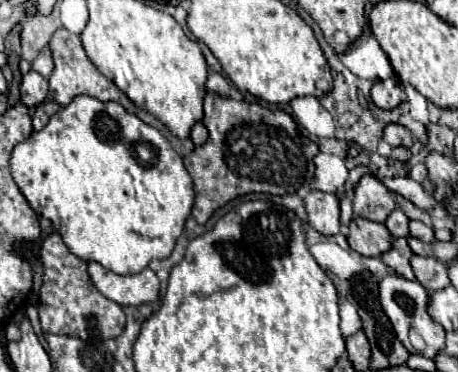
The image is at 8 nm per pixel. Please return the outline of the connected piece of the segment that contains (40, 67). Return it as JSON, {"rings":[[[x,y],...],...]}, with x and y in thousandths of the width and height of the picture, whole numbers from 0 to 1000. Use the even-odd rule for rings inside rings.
{"rings":[[[103,121],[90,132],[81,159],[72,164],[72,185],[98,210],[109,207],[111,191],[116,191],[116,153],[111,153],[111,132]]]}

